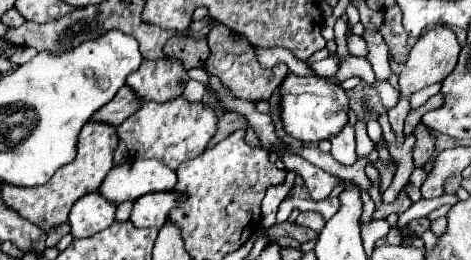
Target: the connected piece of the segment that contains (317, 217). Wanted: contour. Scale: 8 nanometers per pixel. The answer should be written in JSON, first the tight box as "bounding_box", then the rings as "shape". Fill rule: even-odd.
{"bounding_box":[296,211,325,233],"shape":[[[314,211],[302,212],[302,214],[299,214],[298,220],[296,220],[296,222],[318,233],[322,230],[325,225],[325,220],[322,215]]]}

